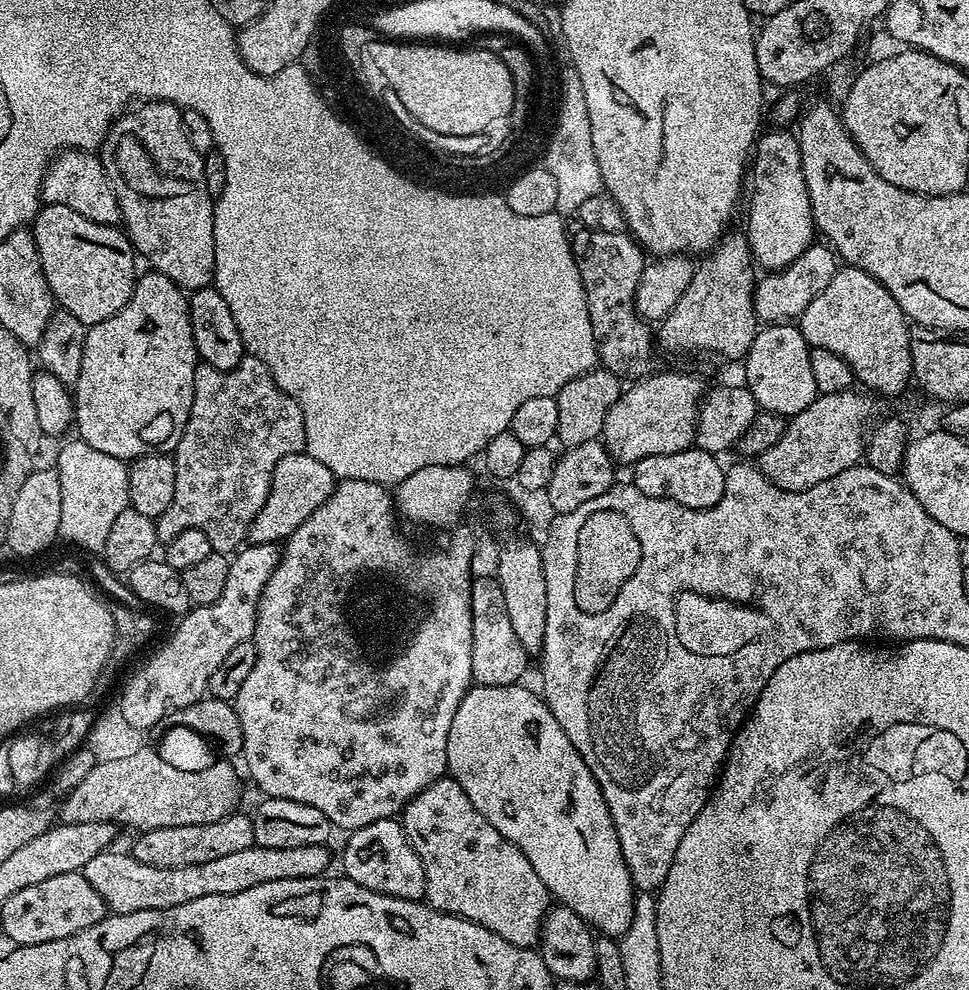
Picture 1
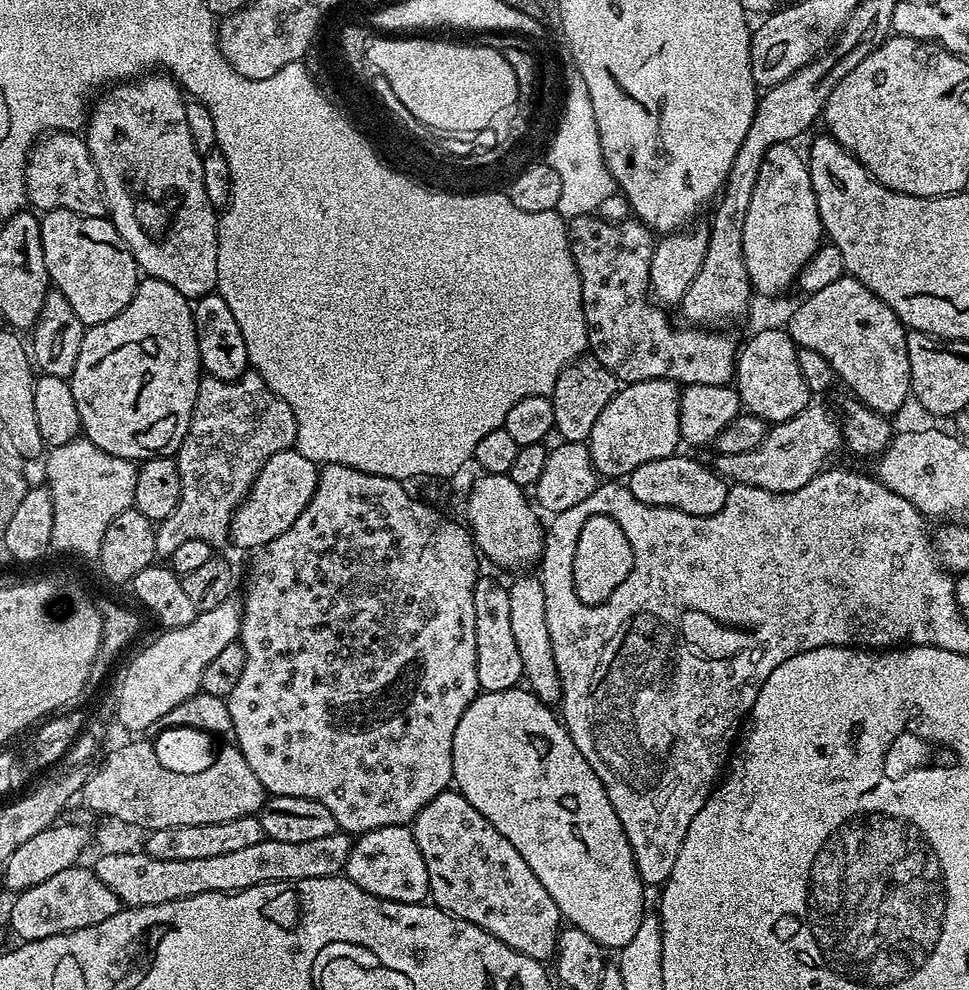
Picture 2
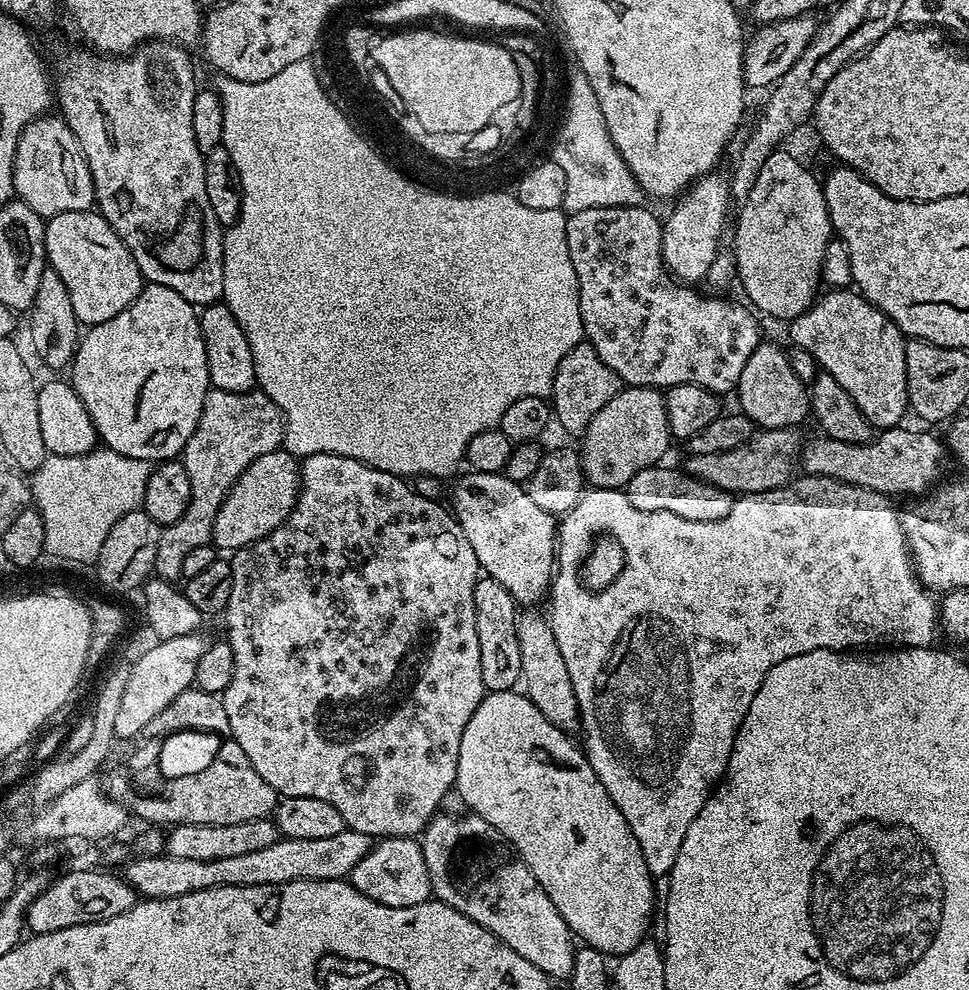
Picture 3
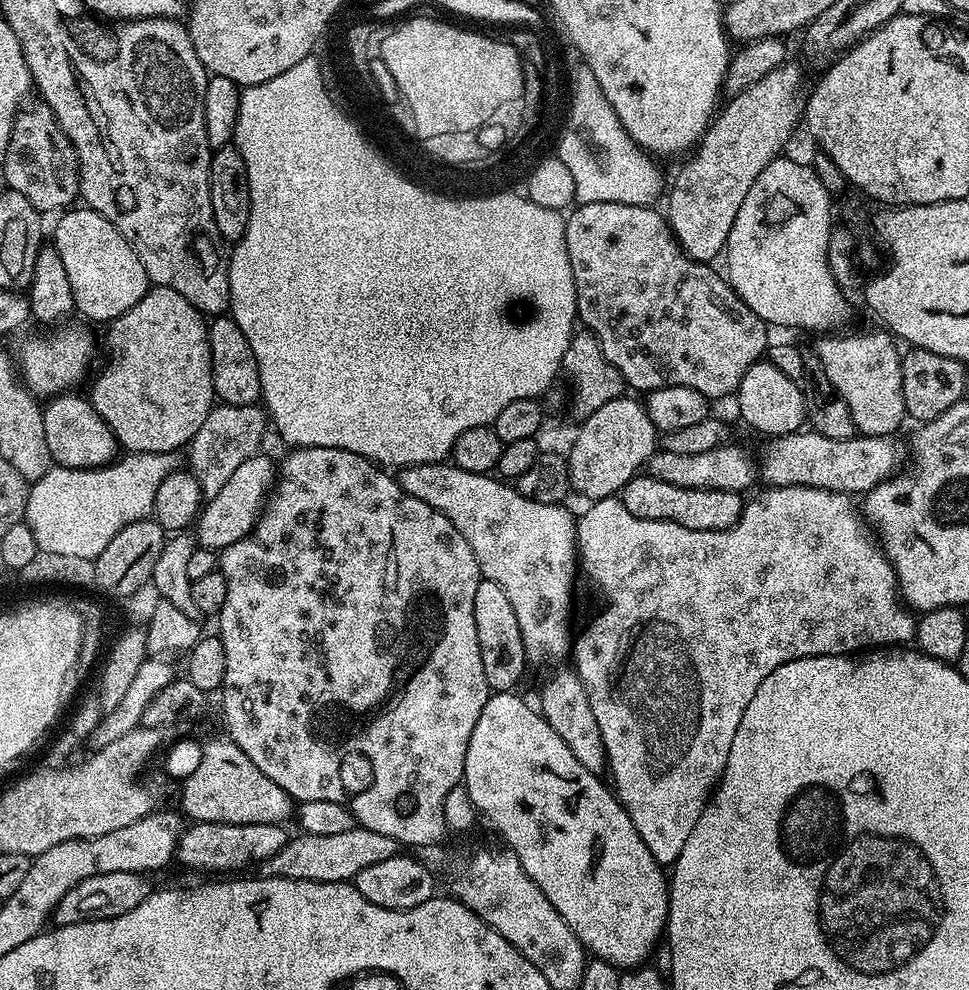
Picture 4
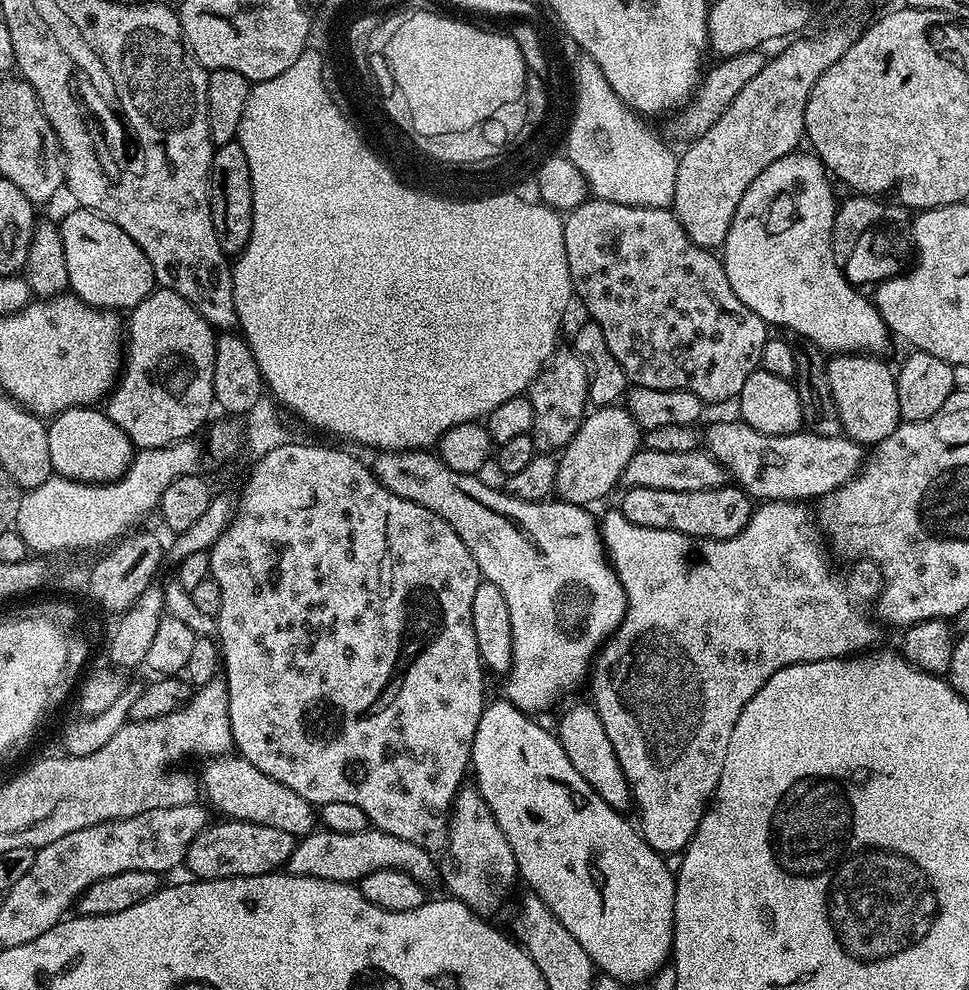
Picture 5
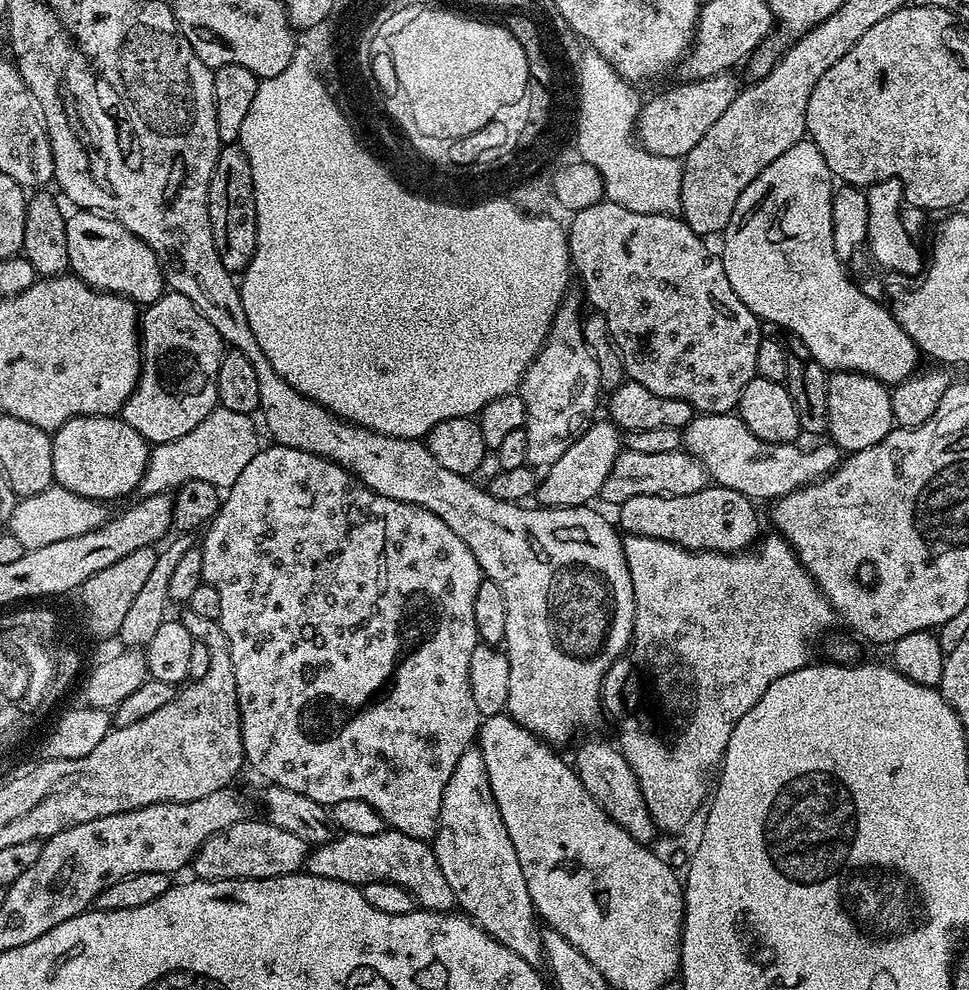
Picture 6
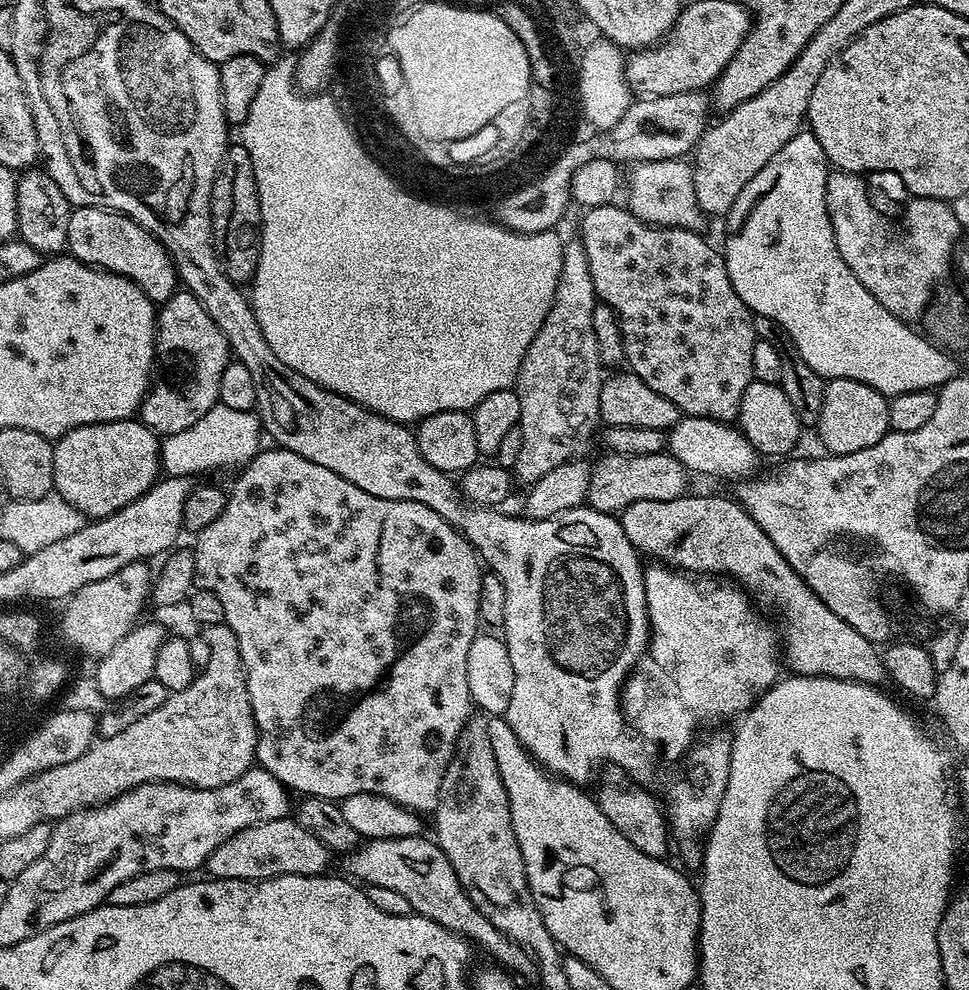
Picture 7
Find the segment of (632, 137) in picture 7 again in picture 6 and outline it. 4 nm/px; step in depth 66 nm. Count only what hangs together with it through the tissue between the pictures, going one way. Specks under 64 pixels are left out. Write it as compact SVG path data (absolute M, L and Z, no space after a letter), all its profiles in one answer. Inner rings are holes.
M729 70L710 78L676 82L673 88L666 89L661 96L656 96L653 100L645 99L636 116L635 139L643 148L650 150L650 154L666 158L687 156L690 150L694 150L694 146L698 146L700 139L706 135L706 130L710 130L710 126L714 126L714 122L722 118L726 106L730 106L730 102L734 102L739 94L742 81L736 74Z

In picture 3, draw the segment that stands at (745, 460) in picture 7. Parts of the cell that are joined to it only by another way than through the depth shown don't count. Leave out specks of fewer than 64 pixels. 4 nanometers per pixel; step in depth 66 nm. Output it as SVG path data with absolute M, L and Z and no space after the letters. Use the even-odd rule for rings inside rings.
M897 426L895 428L885 428L875 438L868 441L867 444L851 444L850 442L838 442L837 440L829 440L827 438L819 438L813 444L805 443L802 451L798 457L798 464L801 469L809 476L825 476L826 478L834 478L835 480L841 480L847 484L853 484L854 486L862 486L866 490L874 490L880 492L882 495L889 498L897 498L896 496L912 496L908 498L916 498L921 494L927 493L929 489L933 487L941 479L940 476L940 463L943 462L944 456L946 460L946 448L945 445L939 440L931 436L928 432L911 432L910 429L904 428L905 426Z

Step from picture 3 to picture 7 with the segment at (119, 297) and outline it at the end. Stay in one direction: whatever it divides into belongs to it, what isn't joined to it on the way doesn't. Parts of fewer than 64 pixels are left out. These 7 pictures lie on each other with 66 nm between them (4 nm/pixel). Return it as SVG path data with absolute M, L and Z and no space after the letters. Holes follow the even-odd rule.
M73 207L68 223L67 251L83 264L133 280L157 306L165 304L178 290L176 263L162 242L122 212L113 212L110 208Z

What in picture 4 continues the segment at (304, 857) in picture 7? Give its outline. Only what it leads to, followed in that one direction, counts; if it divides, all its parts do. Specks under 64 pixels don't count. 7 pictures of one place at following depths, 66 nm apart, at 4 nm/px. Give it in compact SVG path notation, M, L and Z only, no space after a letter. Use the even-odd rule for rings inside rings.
M192 822L178 838L175 859L181 860L196 872L236 874L239 868L259 865L269 856L278 854L290 839L284 824L219 824L218 822Z

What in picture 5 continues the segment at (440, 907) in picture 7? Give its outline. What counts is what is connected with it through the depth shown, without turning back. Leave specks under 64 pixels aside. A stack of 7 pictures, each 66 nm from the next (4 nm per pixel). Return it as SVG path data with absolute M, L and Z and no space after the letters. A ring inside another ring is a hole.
M369 826L358 834L338 834L327 830L317 830L308 836L299 837L294 850L288 856L287 871L294 876L313 876L323 880L333 880L350 884L366 878L366 874L374 874L374 870L398 870L420 884L431 886L438 880L438 864L433 853L422 846L414 846L414 842L406 842L406 838L394 838L394 834L386 834Z

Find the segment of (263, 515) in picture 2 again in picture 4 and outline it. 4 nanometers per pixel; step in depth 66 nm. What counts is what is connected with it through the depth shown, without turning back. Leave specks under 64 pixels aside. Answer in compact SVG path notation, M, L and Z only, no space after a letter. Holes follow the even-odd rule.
M257 454L246 458L230 479L218 490L218 494L207 497L194 523L194 535L203 547L211 552L219 553L226 546L246 538L252 532L256 520L264 510L264 505L275 485L278 475L277 465L265 454Z

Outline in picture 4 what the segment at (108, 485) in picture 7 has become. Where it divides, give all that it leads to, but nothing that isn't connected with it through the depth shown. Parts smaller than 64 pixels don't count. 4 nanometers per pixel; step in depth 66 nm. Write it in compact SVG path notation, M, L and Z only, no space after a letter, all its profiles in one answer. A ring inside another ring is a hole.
M72 395L53 396L42 408L42 426L46 430L46 447L52 455L52 463L61 468L103 468L118 456L114 434L98 414L98 410L94 410L87 395Z

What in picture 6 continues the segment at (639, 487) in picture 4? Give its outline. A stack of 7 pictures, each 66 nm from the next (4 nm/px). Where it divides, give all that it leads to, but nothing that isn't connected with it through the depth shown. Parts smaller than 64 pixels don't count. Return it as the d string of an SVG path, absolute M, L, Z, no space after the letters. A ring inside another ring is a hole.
M709 486L702 489L698 494L682 494L681 496L638 494L634 498L626 498L626 502L622 502L618 506L618 512L620 512L618 524L629 536L658 538L671 544L677 544L680 548L689 548L692 552L735 554L751 549L761 535L760 520L756 517L756 508L757 505L738 490L730 490L719 486Z

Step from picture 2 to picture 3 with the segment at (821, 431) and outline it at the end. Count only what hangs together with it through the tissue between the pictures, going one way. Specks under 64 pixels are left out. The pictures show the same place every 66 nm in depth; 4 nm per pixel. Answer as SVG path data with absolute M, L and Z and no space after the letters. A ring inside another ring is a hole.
M766 428L753 431L751 438L742 446L737 446L734 450L722 450L718 454L698 454L689 455L688 461L682 464L683 471L690 476L696 476L702 482L718 486L722 490L749 496L759 492L769 492L775 488L781 488L783 484L789 483L793 479L794 473L798 468L798 457L802 451L802 439L800 440L799 431L796 428Z

